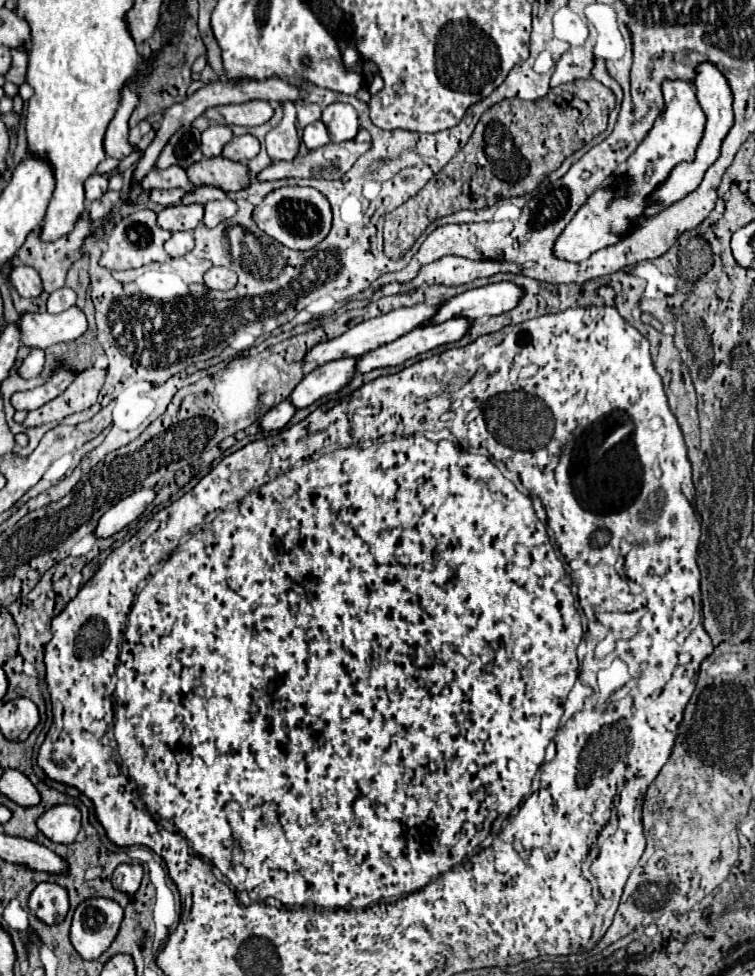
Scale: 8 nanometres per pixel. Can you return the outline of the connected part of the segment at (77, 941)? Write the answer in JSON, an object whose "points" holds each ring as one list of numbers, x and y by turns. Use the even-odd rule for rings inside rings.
{"points":[[112,899,82,901,72,919,70,941,82,959,98,959,114,941,122,923,122,907]]}

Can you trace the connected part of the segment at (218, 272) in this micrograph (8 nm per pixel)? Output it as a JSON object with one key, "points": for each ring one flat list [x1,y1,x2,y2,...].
{"points":[[212,267,206,271,204,275,204,285,208,289,218,289,218,291,228,291,236,285,238,277,232,269,226,269,226,267]]}

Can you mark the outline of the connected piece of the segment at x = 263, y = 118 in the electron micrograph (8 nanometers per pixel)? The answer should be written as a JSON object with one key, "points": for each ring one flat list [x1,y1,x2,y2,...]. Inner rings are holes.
{"points":[[246,101,246,103,238,103,238,105,218,105,218,107,210,107,204,115,212,121,212,123,220,123,220,125,262,125,272,117,272,107,266,101]]}

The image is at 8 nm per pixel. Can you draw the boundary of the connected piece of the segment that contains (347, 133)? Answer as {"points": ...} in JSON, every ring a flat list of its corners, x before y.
{"points":[[332,103,322,111,322,123,326,125,332,141,350,141,358,133,358,115,348,103]]}

